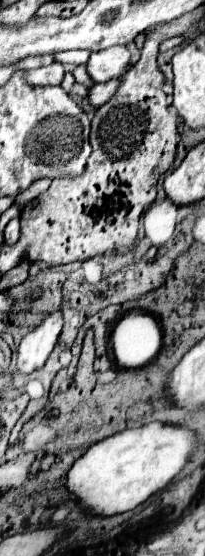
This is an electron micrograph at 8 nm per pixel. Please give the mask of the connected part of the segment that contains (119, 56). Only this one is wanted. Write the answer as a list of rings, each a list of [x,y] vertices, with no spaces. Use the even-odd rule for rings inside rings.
[[[114,46],[114,48],[92,52],[86,64],[86,70],[88,70],[88,76],[96,84],[100,84],[122,76],[128,62],[130,62],[130,52],[126,50],[126,46]]]

